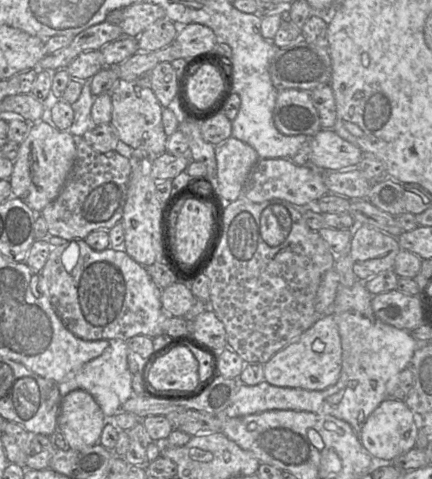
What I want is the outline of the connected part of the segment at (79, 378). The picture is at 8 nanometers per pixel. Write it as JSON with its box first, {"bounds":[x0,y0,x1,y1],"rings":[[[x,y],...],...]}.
{"bounds":[58,339,134,419],"rings":[[[121,339],[109,340],[110,345],[95,359],[82,366],[73,376],[58,383],[62,397],[75,389],[83,389],[90,393],[100,406],[106,419],[121,411],[122,405],[134,395],[132,389],[133,374],[128,367],[129,349],[127,342]]]}

